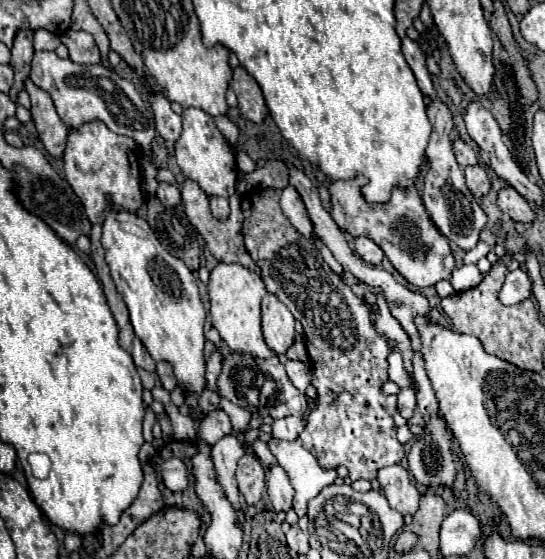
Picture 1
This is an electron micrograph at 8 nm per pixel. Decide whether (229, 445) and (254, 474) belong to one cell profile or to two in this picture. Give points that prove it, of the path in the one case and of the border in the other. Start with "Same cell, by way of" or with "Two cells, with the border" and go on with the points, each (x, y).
Two cells, with the border (239, 494), (238, 484), (235, 478), (235, 472), (237, 469), (238, 461), (247, 452)

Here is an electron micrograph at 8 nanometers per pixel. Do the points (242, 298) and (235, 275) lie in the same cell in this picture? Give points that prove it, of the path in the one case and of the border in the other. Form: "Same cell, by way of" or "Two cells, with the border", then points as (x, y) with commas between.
Same cell, by way of (237, 287)

